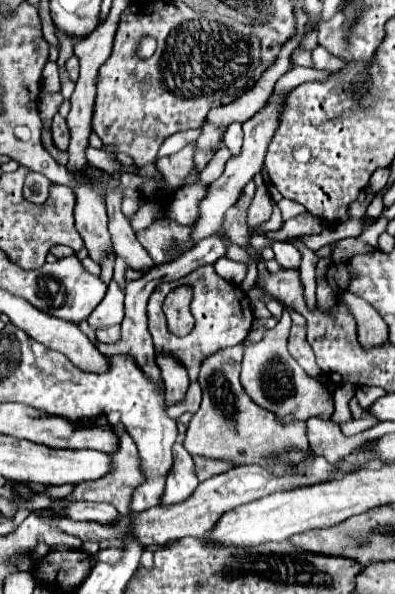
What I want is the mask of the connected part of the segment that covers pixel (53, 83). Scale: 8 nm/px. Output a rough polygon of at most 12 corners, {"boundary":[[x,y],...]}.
{"boundary":[[47,60],[42,71],[42,89],[60,92],[57,62]]}

